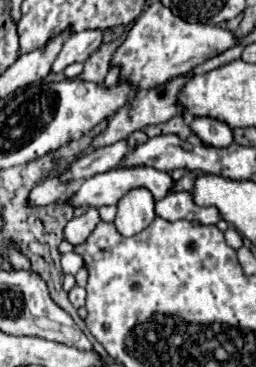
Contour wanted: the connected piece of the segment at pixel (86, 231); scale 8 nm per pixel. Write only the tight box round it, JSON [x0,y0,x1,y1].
[62,207,100,245]

